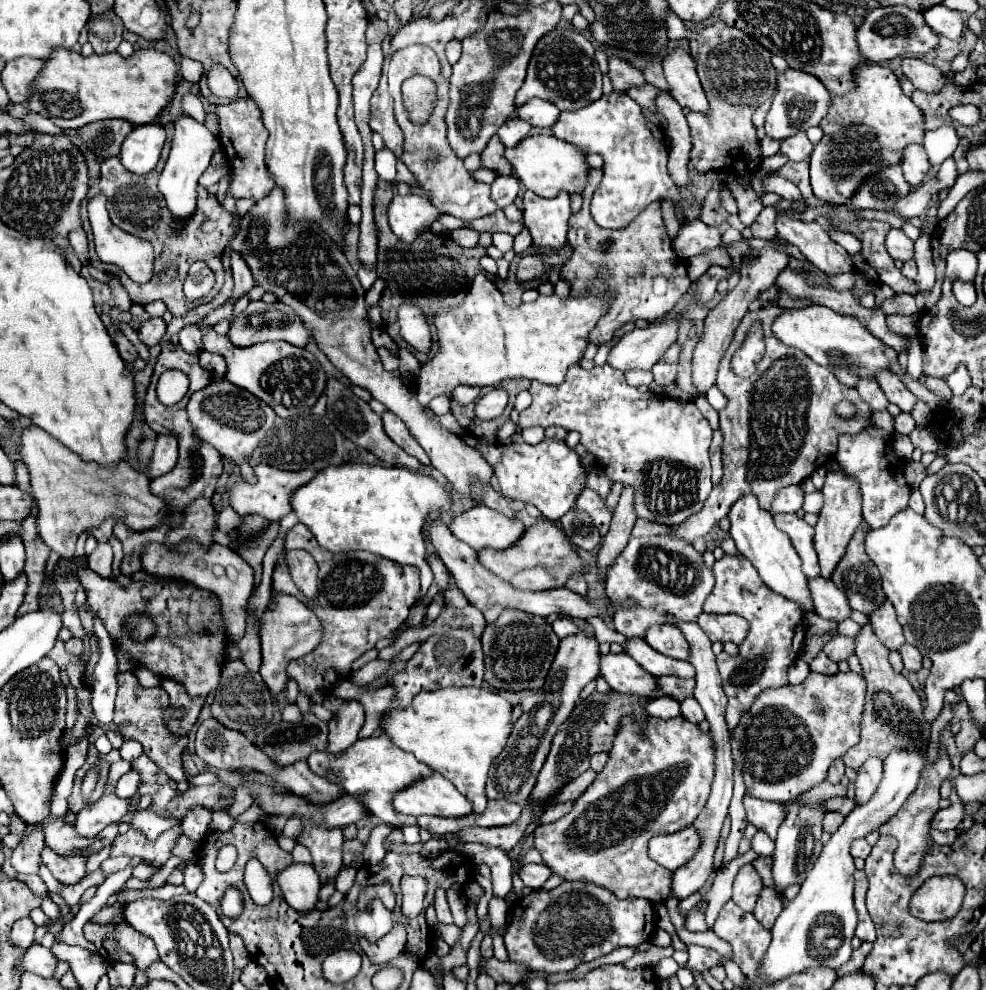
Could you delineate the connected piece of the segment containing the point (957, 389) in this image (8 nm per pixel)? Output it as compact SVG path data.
M958 367L952 375L946 377L946 383L954 395L962 395L970 387L970 375L968 375L966 367Z

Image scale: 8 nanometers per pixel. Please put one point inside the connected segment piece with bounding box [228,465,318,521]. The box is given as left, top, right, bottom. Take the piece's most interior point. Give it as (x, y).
(270, 498)

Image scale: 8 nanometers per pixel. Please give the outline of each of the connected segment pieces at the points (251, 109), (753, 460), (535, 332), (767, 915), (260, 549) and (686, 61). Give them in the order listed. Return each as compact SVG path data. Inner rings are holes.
M246 97L246 99L230 101L226 105L218 105L216 115L220 119L220 143L224 147L224 157L232 169L230 191L232 191L234 199L250 197L250 199L258 201L258 199L266 197L268 191L274 187L274 181L272 181L272 175L268 173L268 167L264 161L268 129L262 123L260 107L250 97Z
M782 307L748 311L720 361L716 387L728 399L728 405L720 411L720 431L724 437L724 477L722 483L712 489L700 513L672 527L670 537L674 539L684 539L692 543L696 537L708 535L710 529L728 515L734 501L748 493L752 493L760 501L760 507L768 511L774 495L782 487L796 485L808 479L816 471L816 461L818 467L822 467L826 459L830 461L838 449L836 437L840 433L860 433L864 429L864 421L868 421L868 413L872 413L870 405L860 399L858 391L840 385L830 369L816 365L802 351L778 341L770 327L772 321L780 317L780 313ZM756 319L762 321L762 327L766 331L766 357L764 361L760 361L752 377L742 379L732 373L730 359L734 355L734 349L742 345L748 327L752 327ZM844 399L852 401L858 407L858 415L850 421L834 415L834 405Z
M476 275L472 287L460 307L454 309L440 309L434 315L434 325L440 337L440 351L422 365L420 375L416 379L416 395L422 405L428 405L436 395L450 395L456 385L472 385L472 387L498 387L500 381L512 377L536 379L548 385L560 385L566 377L566 371L582 359L584 349L588 347L588 333L596 327L600 317L606 313L608 295L598 297L592 293L586 295L568 295L558 297L540 295L534 303L522 303L518 309L508 307L502 301L502 293L494 287L494 283L486 275Z
M764 887L760 897L758 897L758 903L756 903L756 909L754 909L754 915L756 919L766 927L766 929L772 929L776 917L780 915L782 911L782 899L780 895L770 889L770 887Z
M270 523L262 533L244 537L236 531L222 533L220 529L214 527L214 541L226 547L232 547L236 553L240 553L240 557L254 569L254 585L258 587L262 577L262 557L266 549L274 543L274 539L278 537L278 529L280 529L280 523Z
M674 49L674 53L668 55L662 65L672 97L694 113L708 113L708 99L696 75L696 65L690 53Z

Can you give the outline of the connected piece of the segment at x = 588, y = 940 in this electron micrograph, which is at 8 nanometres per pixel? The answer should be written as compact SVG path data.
M566 881L550 891L532 891L526 899L520 899L520 917L508 927L508 933L504 937L504 945L508 951L510 961L524 963L532 971L546 971L546 973L560 973L560 971L572 971L580 963L594 961L602 955L612 953L620 947L638 947L640 943L648 941L656 931L656 913L654 905L646 899L616 899L608 889L592 885L592 883L580 883L580 881Z

